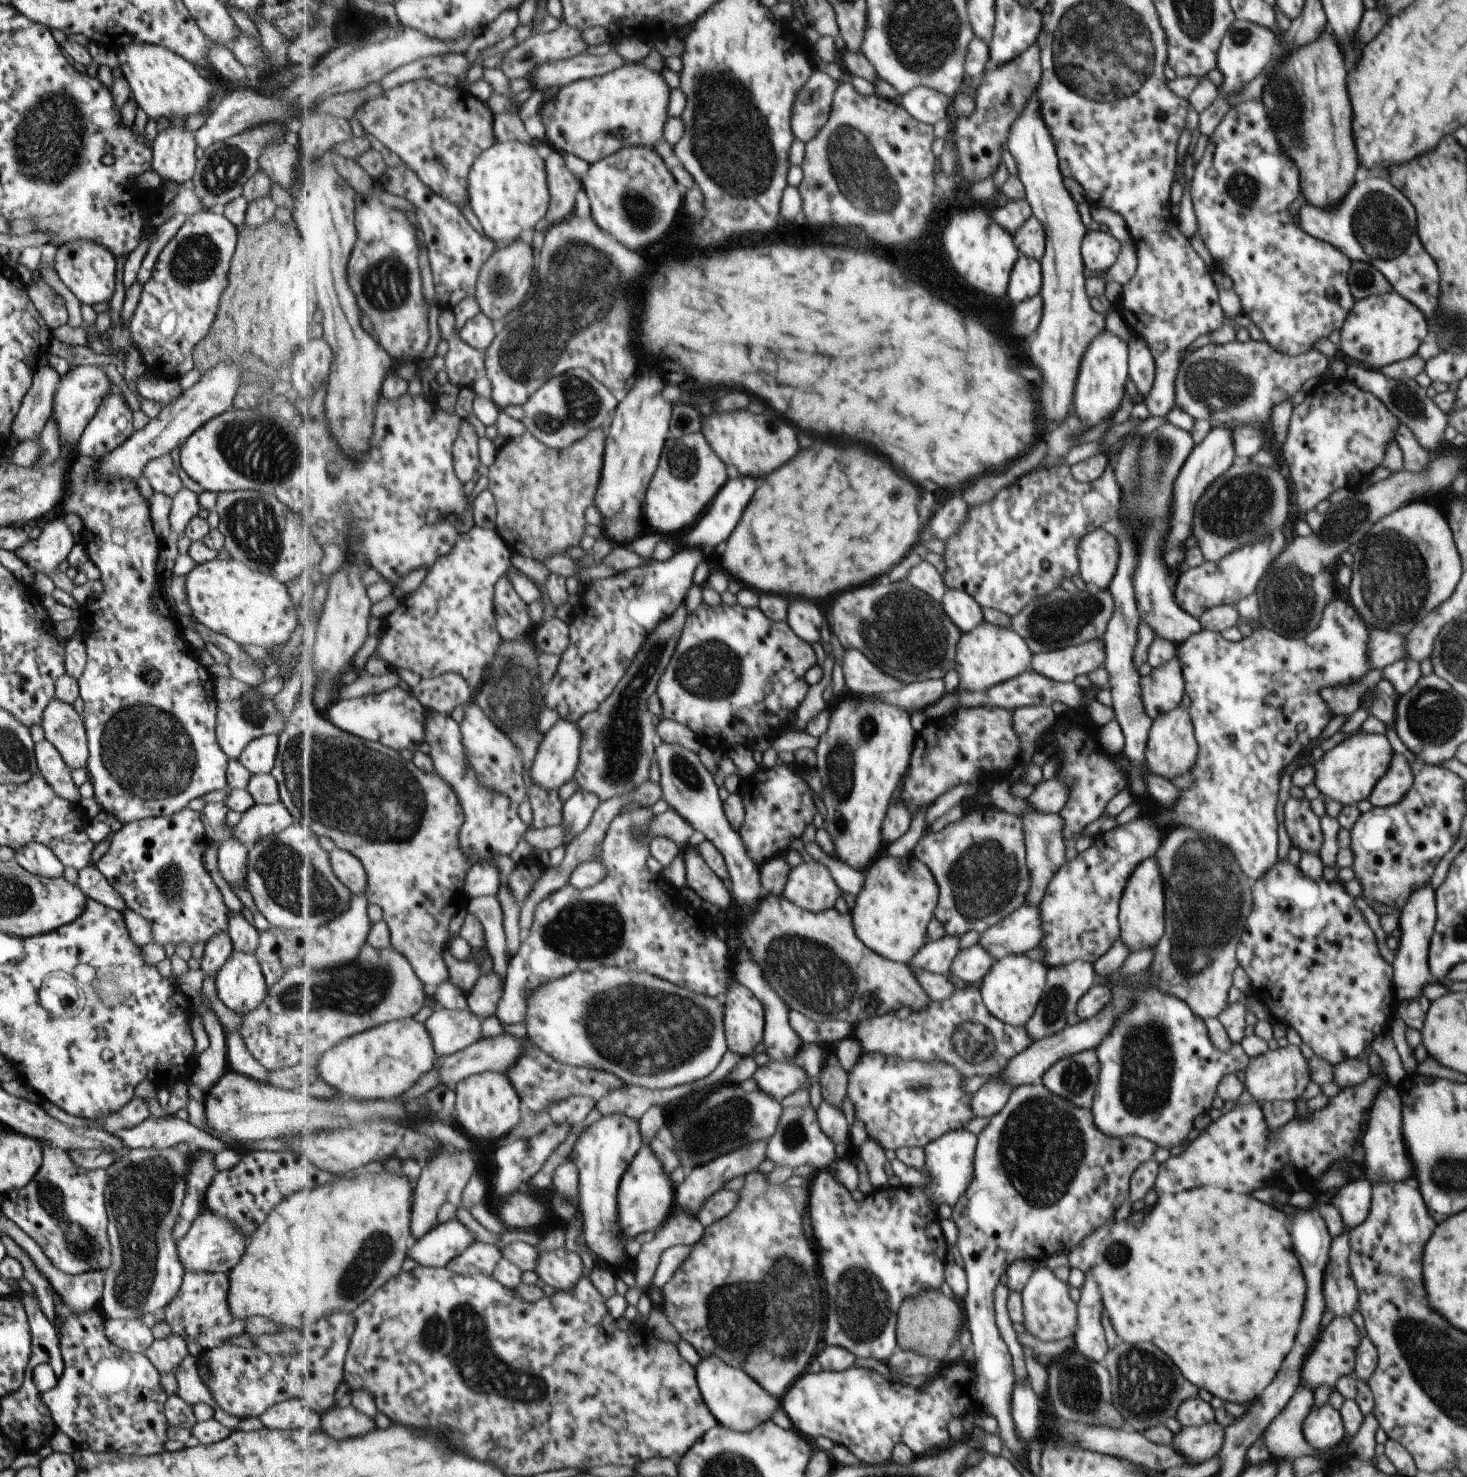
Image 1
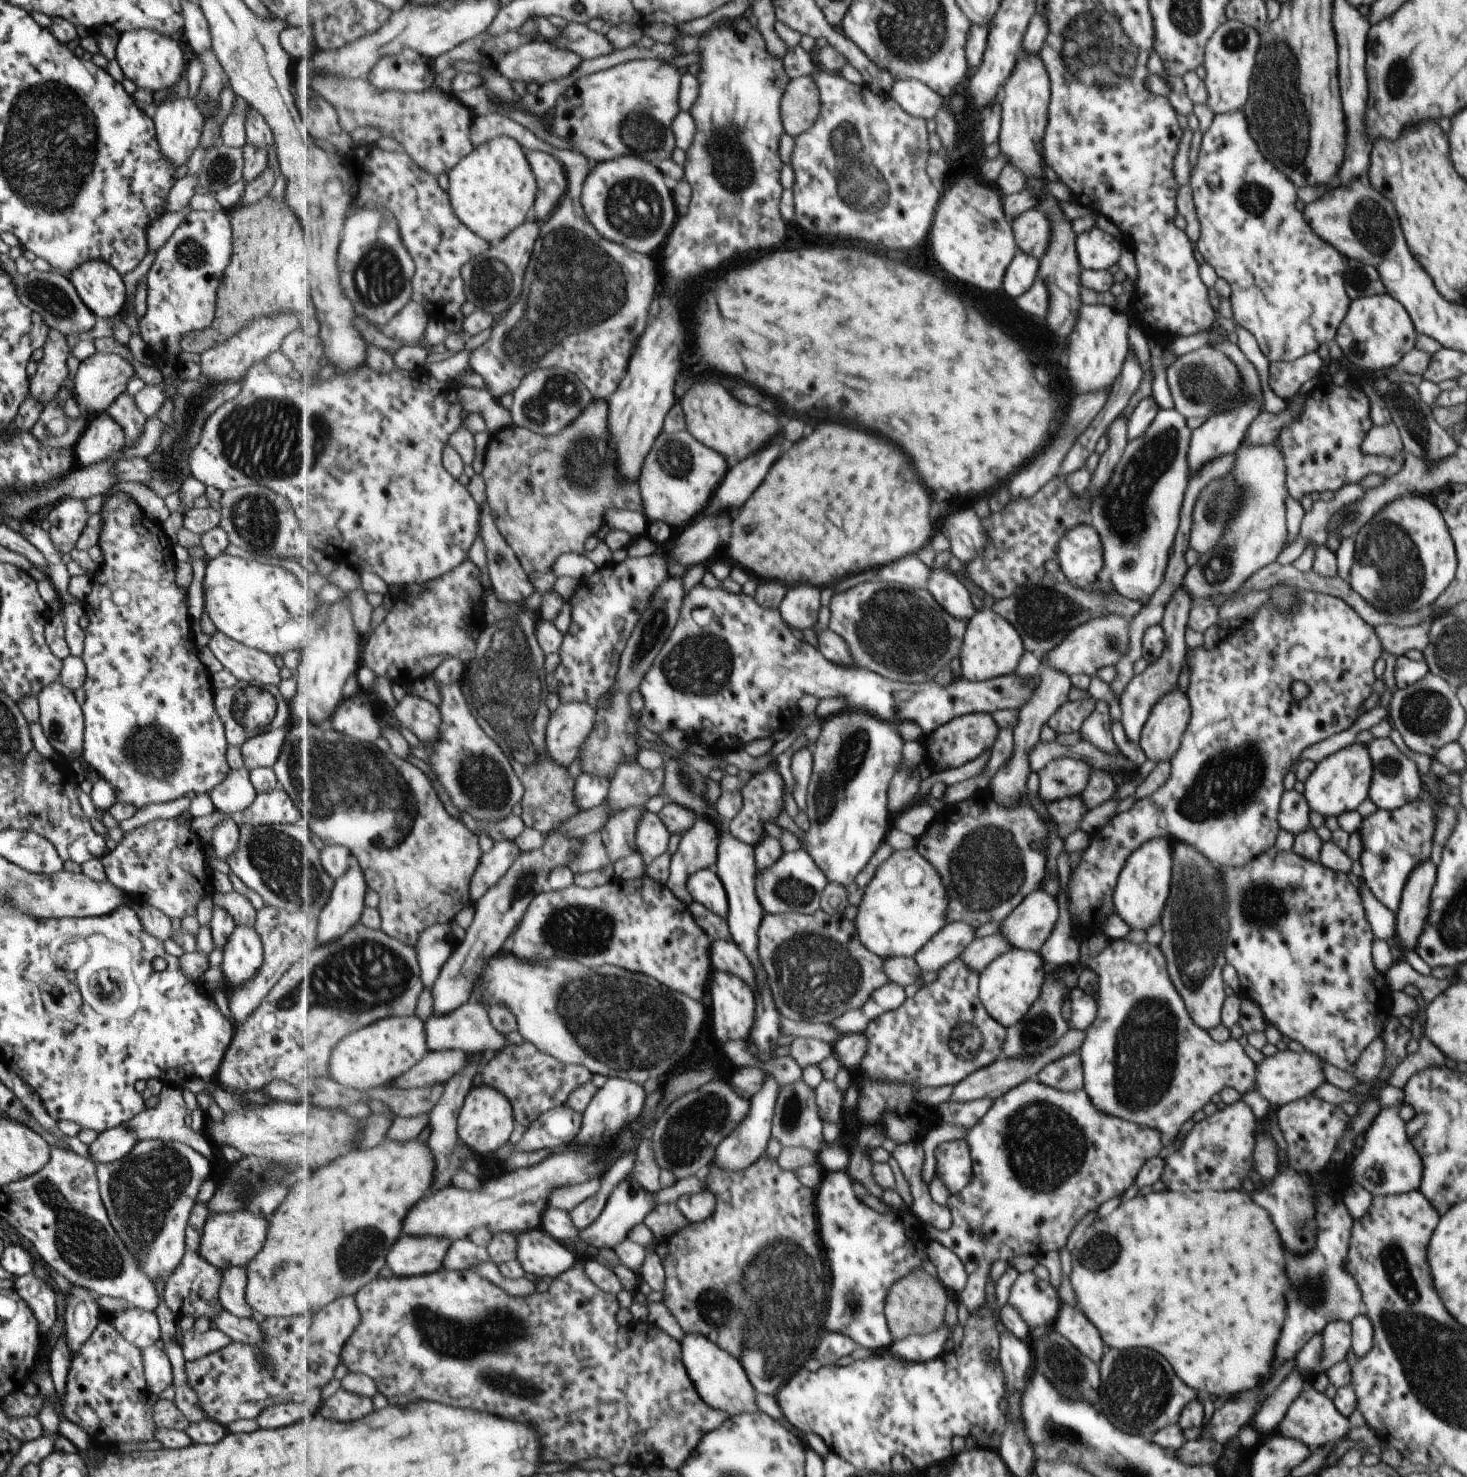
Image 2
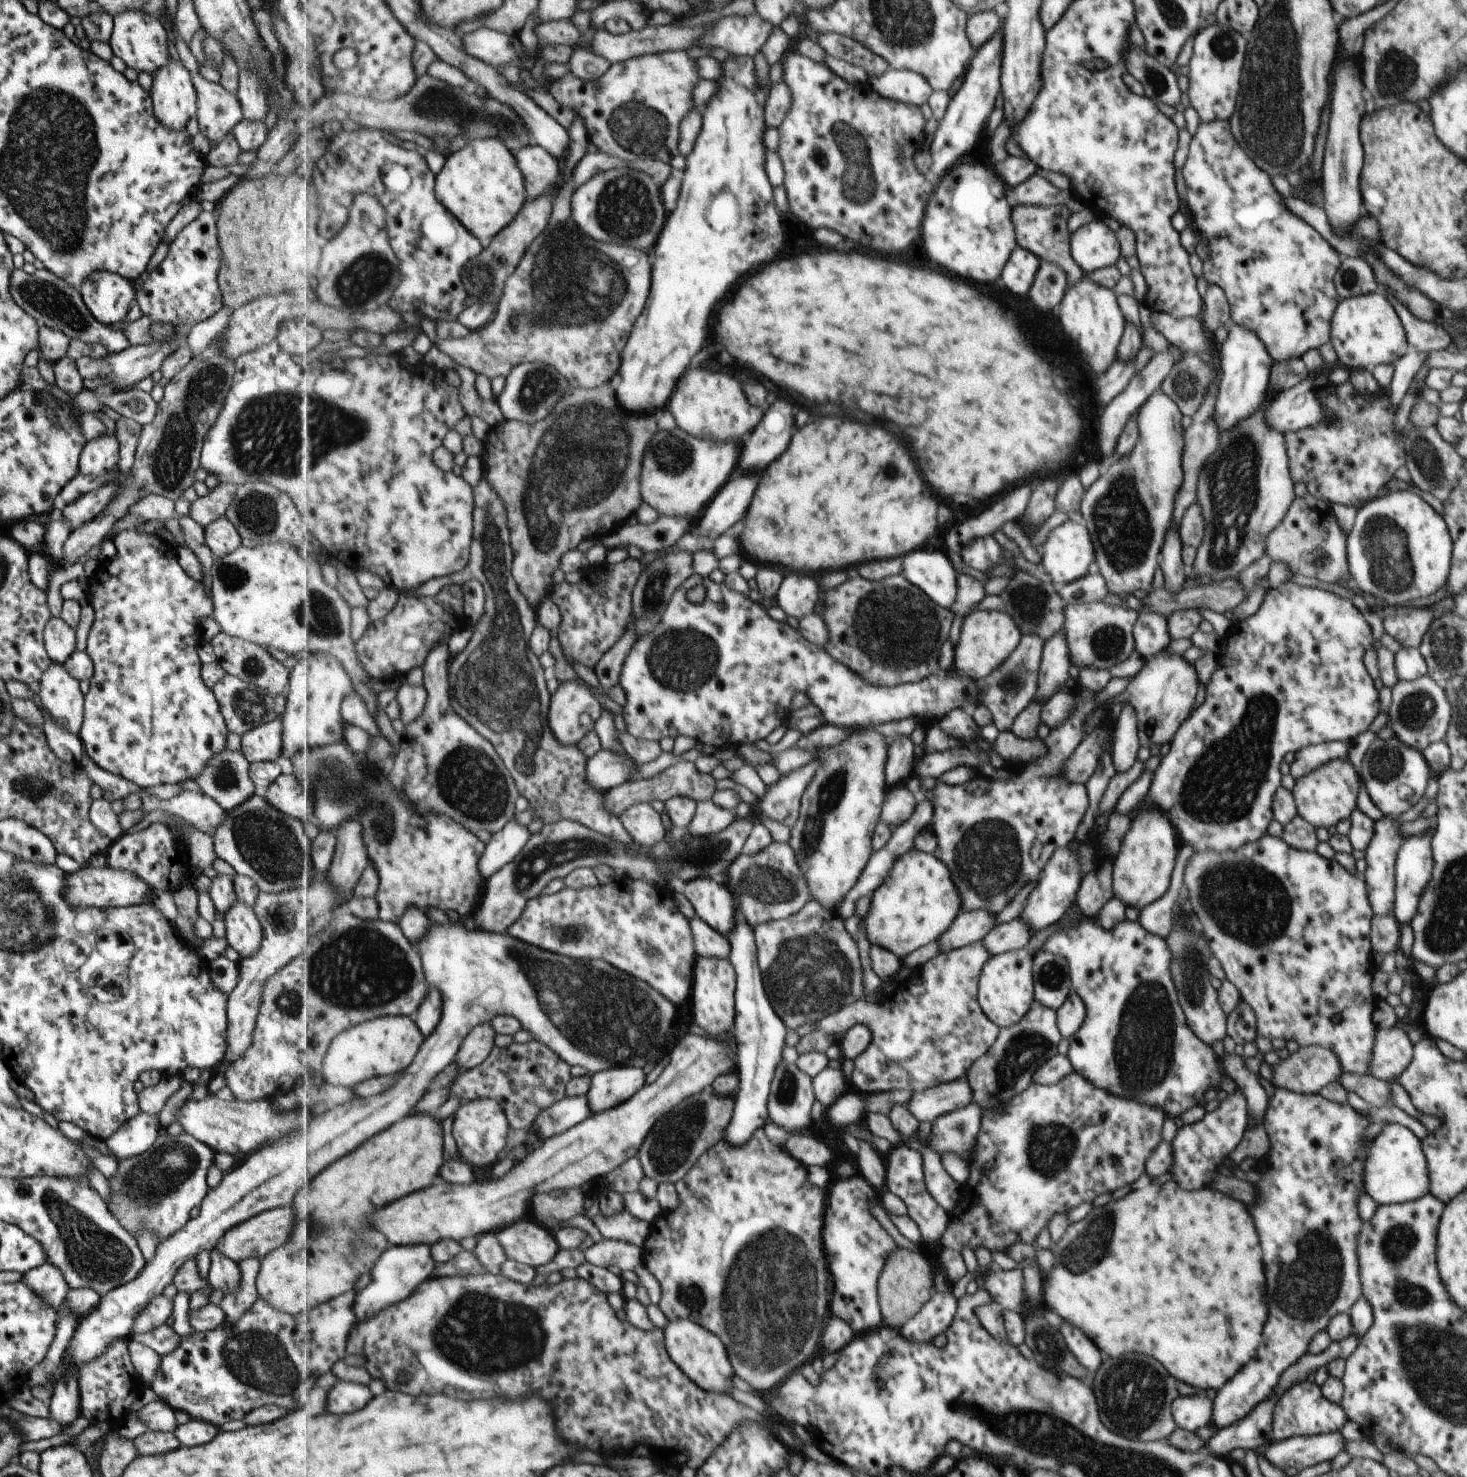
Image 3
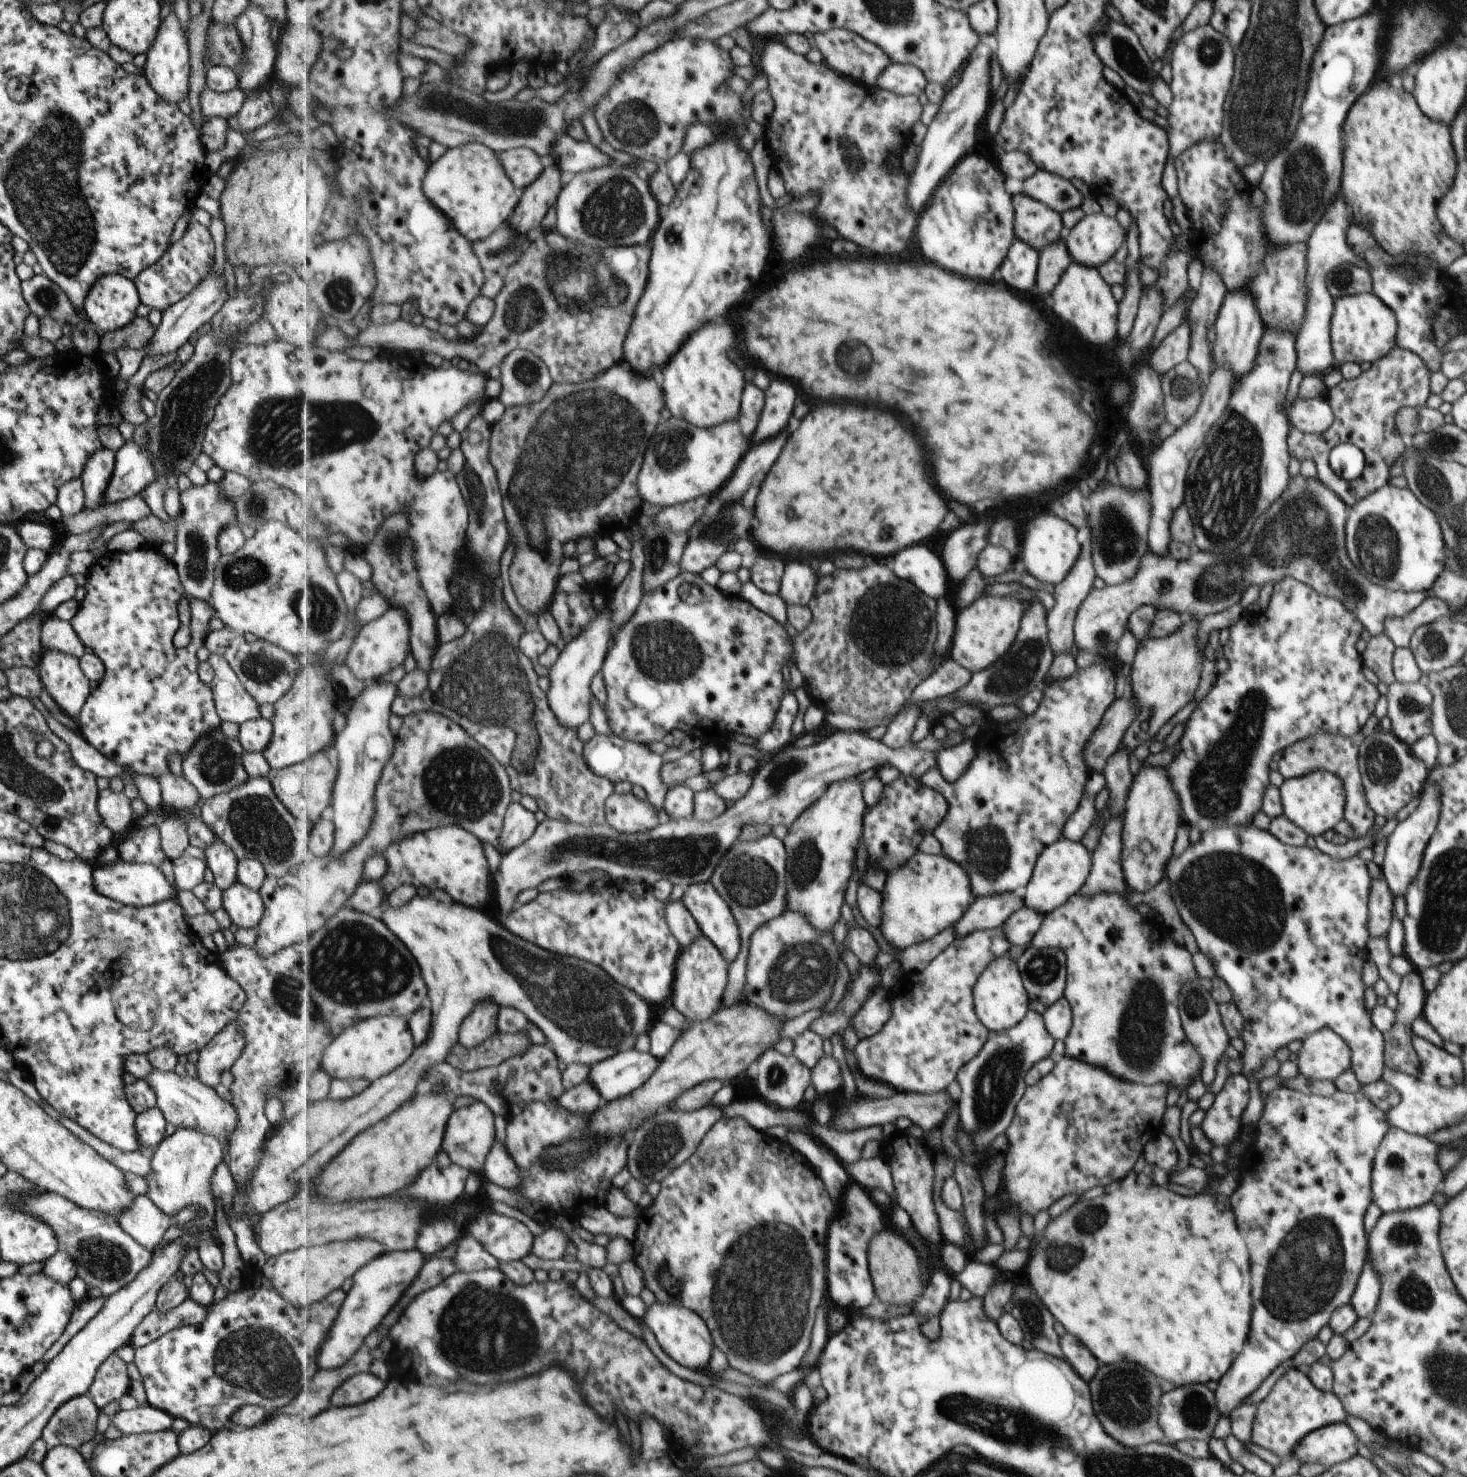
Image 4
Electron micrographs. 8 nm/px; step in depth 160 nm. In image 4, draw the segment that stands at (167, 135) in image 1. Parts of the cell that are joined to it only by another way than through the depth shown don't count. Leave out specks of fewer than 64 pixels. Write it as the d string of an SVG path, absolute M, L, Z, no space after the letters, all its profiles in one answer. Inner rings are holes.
M173 11L160 22L154 43L146 53L146 61L141 70L147 84L157 93L157 96L166 103L175 103L188 95L190 66L188 61L189 44L179 30L179 22Z

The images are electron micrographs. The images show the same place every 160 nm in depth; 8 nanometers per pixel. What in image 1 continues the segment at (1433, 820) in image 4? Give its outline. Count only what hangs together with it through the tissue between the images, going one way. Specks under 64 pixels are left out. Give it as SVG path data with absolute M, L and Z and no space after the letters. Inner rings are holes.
M1431 887L1420 888L1411 892L1409 899L1400 909L1397 926L1400 930L1400 936L1397 940L1398 947L1395 950L1392 962L1395 969L1396 995L1399 1002L1401 1000L1416 999L1419 995L1422 995L1423 986L1433 981L1432 974L1428 969L1427 953L1435 921L1436 908L1434 892Z

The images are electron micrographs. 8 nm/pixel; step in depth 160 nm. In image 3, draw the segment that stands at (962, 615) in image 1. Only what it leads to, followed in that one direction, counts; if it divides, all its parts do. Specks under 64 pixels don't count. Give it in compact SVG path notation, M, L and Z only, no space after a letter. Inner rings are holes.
M924 548L907 554L902 575L942 608L953 608L959 594L959 580L946 552Z

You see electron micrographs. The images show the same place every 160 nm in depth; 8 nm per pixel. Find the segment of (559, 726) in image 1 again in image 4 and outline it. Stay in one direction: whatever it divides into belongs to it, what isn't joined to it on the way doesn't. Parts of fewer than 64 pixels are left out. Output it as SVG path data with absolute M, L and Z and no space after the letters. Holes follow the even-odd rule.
M610 608L604 609L590 621L588 627L576 639L565 644L560 651L560 657L550 670L551 688L548 692L548 699L551 708L560 722L570 729L578 730L590 721L592 700L595 699L592 682L604 667L613 640L612 626L612 612Z

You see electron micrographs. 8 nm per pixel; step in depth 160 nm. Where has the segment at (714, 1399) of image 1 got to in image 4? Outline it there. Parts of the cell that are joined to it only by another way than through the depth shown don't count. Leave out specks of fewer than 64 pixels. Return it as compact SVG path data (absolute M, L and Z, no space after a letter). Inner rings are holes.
M656 1301L649 1308L648 1314L642 1321L653 1332L663 1352L680 1365L693 1371L708 1373L716 1342L704 1317L682 1305L663 1304Z

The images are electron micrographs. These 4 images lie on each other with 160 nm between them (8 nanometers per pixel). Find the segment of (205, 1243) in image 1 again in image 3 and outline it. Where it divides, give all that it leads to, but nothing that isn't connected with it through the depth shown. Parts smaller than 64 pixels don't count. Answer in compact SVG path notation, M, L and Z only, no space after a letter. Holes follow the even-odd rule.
M290 1206L278 1207L265 1210L233 1228L229 1228L215 1244L214 1250L219 1254L227 1256L229 1260L235 1263L243 1262L245 1259L260 1260L274 1250L274 1248L281 1248L287 1240L289 1234L293 1230L293 1210Z

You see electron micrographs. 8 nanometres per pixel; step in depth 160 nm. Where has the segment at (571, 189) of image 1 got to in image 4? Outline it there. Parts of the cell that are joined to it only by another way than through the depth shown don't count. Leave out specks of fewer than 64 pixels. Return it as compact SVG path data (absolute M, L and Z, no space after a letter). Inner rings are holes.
M527 147L503 151L498 155L504 162L512 181L521 192L544 174L549 162L544 160L538 152Z

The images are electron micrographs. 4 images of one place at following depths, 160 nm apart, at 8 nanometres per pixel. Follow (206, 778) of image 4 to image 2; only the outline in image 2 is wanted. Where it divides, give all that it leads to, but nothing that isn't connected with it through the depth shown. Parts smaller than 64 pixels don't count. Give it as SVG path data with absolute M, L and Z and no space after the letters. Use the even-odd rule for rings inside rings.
M243 766L241 769L230 769L227 776L225 776L218 785L215 785L207 792L207 795L210 798L215 811L223 812L234 817L253 802L256 792L249 782L248 770Z

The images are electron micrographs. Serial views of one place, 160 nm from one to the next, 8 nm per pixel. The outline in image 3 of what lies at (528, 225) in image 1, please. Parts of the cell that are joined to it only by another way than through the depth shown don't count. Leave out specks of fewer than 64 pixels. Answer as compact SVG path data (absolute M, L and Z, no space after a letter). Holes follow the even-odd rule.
M487 138L470 141L445 159L441 171L436 175L437 200L487 249L516 220L529 200L525 176L517 164L517 158L503 140Z

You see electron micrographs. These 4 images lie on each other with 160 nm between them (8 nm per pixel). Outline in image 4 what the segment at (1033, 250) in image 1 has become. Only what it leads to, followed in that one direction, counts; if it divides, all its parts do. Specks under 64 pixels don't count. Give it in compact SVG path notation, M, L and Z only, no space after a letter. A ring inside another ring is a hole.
M1023 194L1014 195L1012 203L1016 209L1015 229L1019 240L1037 252L1059 240L1061 220L1057 211Z

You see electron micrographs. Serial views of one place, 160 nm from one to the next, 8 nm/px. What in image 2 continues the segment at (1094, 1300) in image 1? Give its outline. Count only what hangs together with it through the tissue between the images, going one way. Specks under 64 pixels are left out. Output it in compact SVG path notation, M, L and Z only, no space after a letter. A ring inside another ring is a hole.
M1067 1302L1058 1312L1053 1330L1057 1331L1065 1340L1069 1341L1083 1356L1099 1362L1101 1358L1101 1336L1097 1334L1095 1325L1077 1310L1077 1306L1069 1305Z

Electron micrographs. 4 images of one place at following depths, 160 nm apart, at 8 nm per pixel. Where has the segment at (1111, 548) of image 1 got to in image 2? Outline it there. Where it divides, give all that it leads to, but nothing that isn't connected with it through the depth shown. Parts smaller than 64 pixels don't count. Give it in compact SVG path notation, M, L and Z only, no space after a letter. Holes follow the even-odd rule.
M1091 524L1073 527L1061 538L1055 560L1069 583L1087 589L1105 564L1101 536Z

